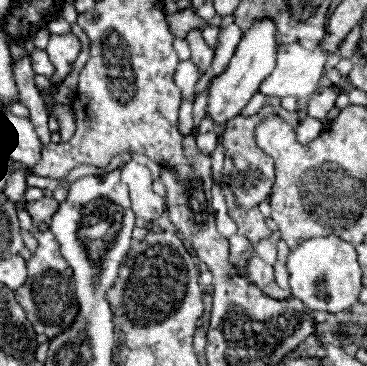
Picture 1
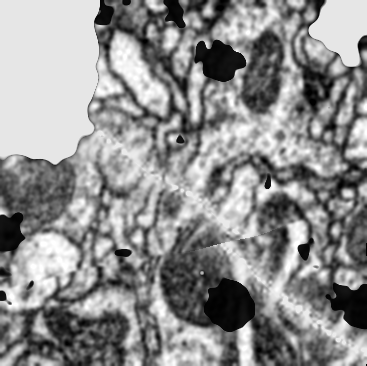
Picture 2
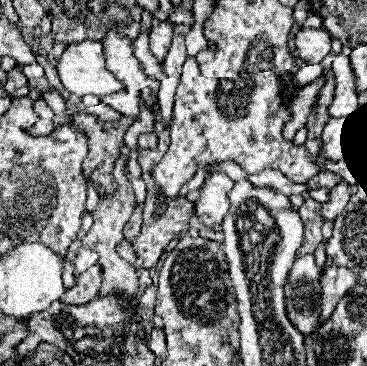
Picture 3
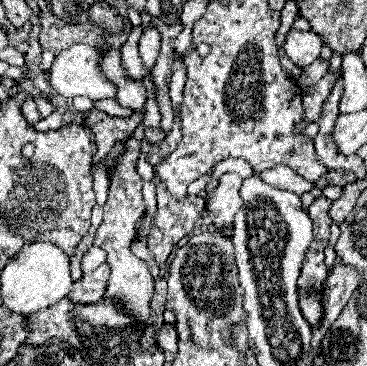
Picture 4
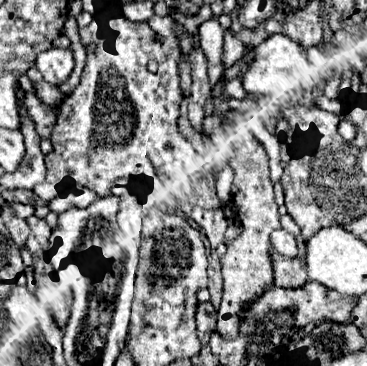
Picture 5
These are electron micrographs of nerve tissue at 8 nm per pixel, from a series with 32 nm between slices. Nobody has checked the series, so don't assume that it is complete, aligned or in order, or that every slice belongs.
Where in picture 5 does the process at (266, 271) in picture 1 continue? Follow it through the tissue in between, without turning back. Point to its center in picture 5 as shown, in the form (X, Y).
(289, 274)

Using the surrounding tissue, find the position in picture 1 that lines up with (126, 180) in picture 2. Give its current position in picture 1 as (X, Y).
(246, 190)

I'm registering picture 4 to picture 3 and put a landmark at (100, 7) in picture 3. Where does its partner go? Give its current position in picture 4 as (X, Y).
(90, 10)

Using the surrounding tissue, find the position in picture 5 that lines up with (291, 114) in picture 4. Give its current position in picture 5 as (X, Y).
(67, 132)

